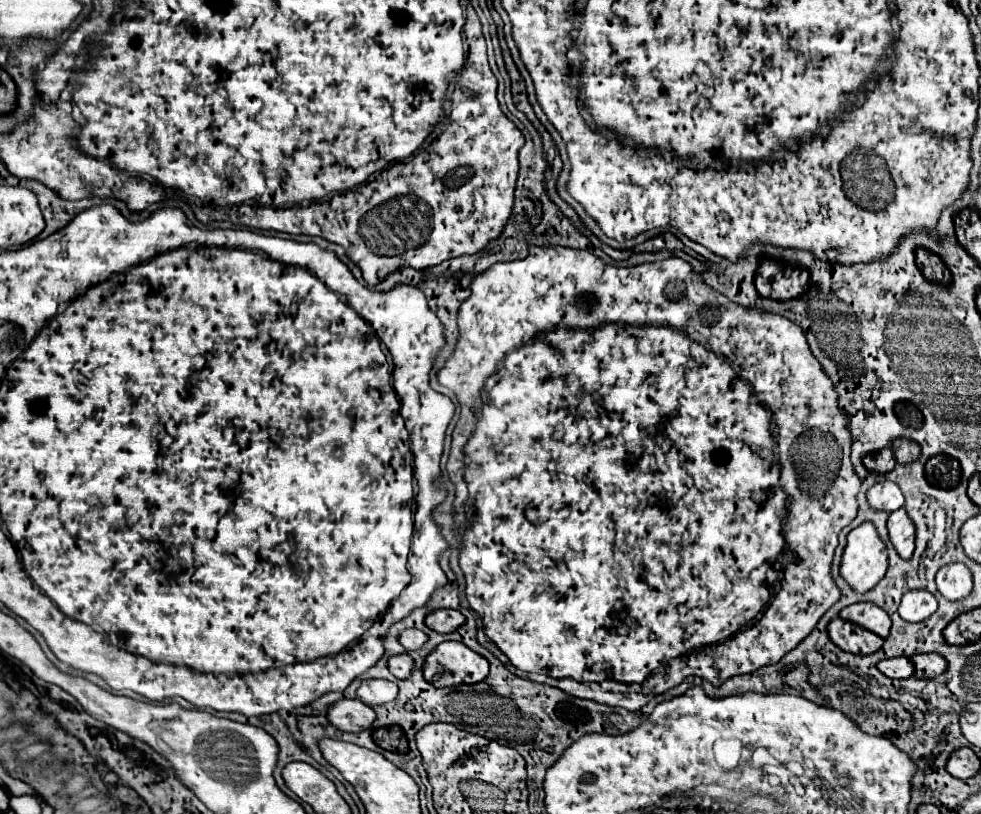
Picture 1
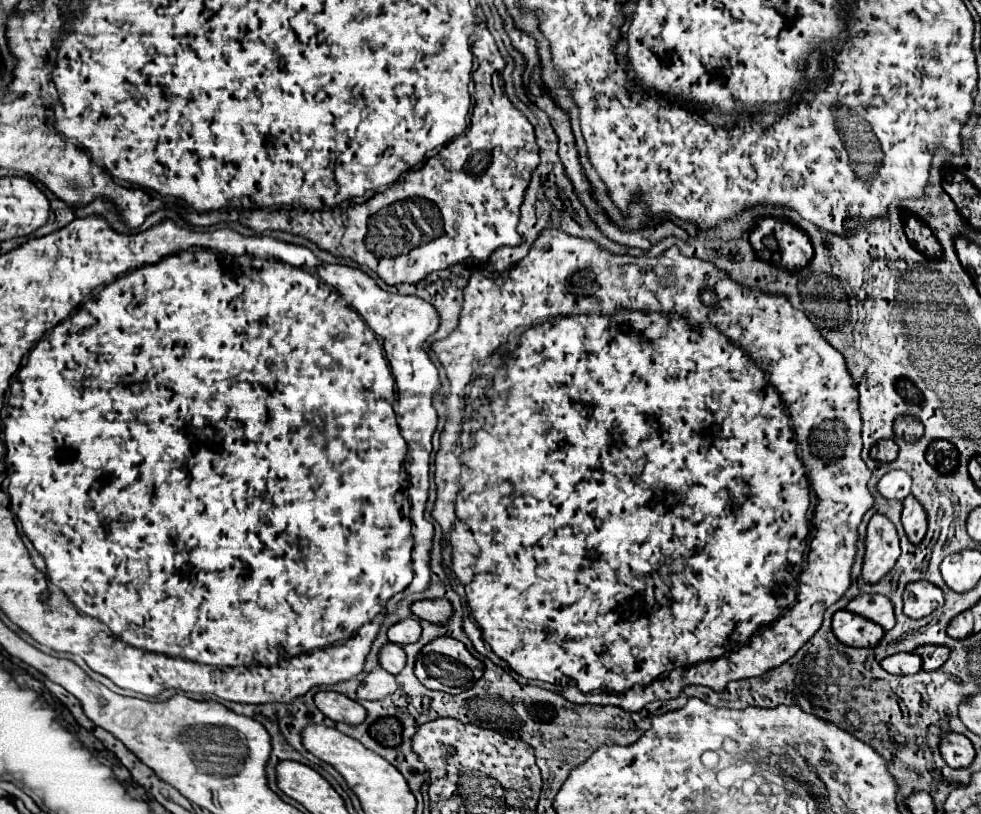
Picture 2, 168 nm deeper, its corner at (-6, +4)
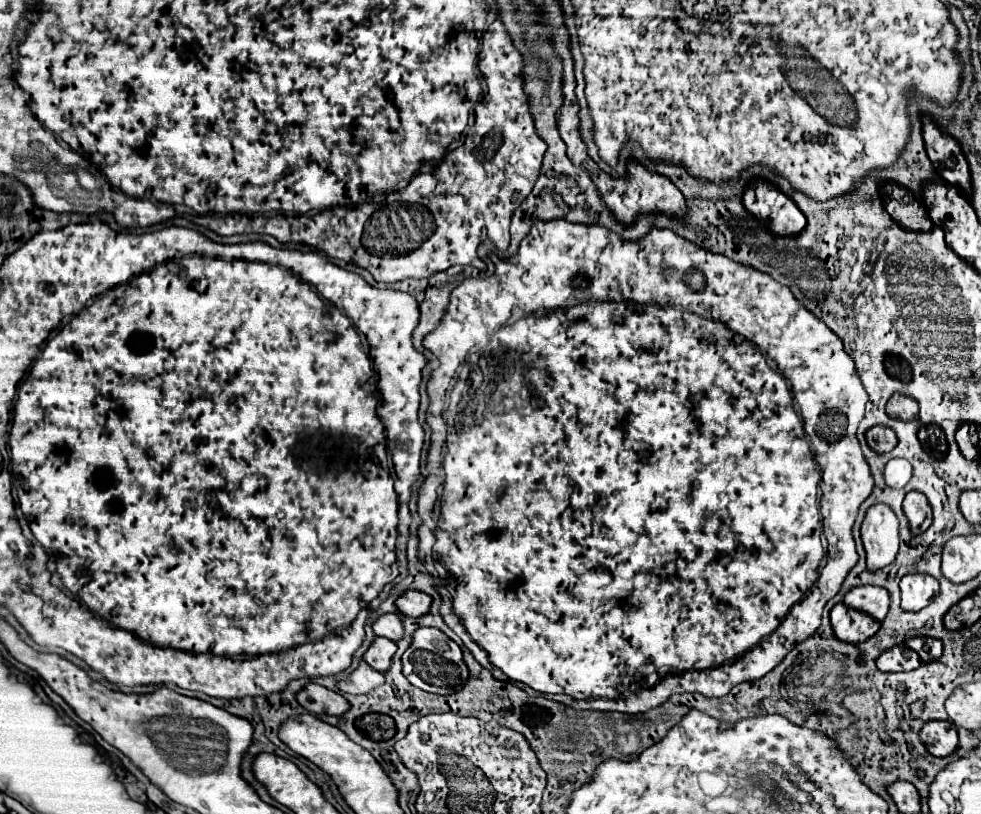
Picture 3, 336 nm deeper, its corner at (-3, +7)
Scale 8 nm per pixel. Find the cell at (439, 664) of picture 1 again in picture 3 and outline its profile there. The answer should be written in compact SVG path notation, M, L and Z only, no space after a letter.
M418 627L414 631L412 643L402 655L402 673L414 687L438 695L462 689L464 681L468 679L468 667L462 661L460 647L436 627Z

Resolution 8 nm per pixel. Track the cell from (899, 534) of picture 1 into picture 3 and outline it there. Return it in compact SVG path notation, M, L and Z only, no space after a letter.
M910 491L904 497L904 513L910 521L912 535L924 533L932 525L932 507L920 491Z

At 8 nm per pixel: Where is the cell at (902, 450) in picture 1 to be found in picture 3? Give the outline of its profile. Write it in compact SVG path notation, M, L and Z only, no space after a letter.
M894 393L892 399L888 401L886 405L886 413L890 417L896 417L896 419L902 419L902 421L912 421L916 419L916 413L918 413L918 403L912 399L912 397L906 397L906 395L900 395L900 393Z

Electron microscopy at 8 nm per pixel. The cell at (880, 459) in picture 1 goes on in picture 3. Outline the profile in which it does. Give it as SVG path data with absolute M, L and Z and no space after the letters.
M876 425L866 431L866 441L872 451L876 453L888 453L896 447L896 433L890 427Z

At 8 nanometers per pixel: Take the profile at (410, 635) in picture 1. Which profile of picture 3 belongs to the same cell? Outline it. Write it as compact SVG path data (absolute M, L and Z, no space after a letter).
M390 613L390 615L380 615L374 623L372 629L378 637L386 637L390 641L398 641L402 639L402 621L398 615Z

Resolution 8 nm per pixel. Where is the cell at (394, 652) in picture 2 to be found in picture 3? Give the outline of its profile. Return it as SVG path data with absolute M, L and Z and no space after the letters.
M376 637L374 643L370 645L370 649L362 655L362 659L376 671L384 673L390 665L390 659L392 655L396 653L396 643L384 639L384 637Z

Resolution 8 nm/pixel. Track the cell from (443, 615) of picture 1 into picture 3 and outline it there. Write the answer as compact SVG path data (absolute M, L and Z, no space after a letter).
M406 591L396 599L398 611L408 617L422 617L424 613L428 613L430 603L432 603L432 597L422 591Z

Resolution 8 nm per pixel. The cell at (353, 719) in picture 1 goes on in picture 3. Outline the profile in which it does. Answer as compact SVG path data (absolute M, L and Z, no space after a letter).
M308 683L304 689L300 689L296 693L296 699L304 709L308 709L310 713L316 713L316 715L318 713L344 715L350 709L348 701L340 693L330 691L316 683Z

